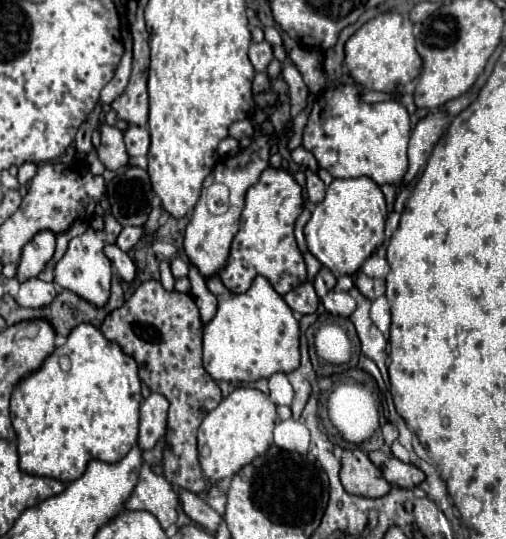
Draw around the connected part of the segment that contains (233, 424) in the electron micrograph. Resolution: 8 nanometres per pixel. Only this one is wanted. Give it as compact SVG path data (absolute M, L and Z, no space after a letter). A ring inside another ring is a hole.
M238 387L234 389L226 399L222 399L222 403L210 411L200 429L198 429L198 457L200 457L200 465L204 475L210 481L220 481L226 477L236 475L236 471L240 471L240 467L244 467L244 463L252 463L252 459L256 455L262 455L264 451L268 451L268 447L272 445L272 431L276 423L276 405L260 391L254 387Z

